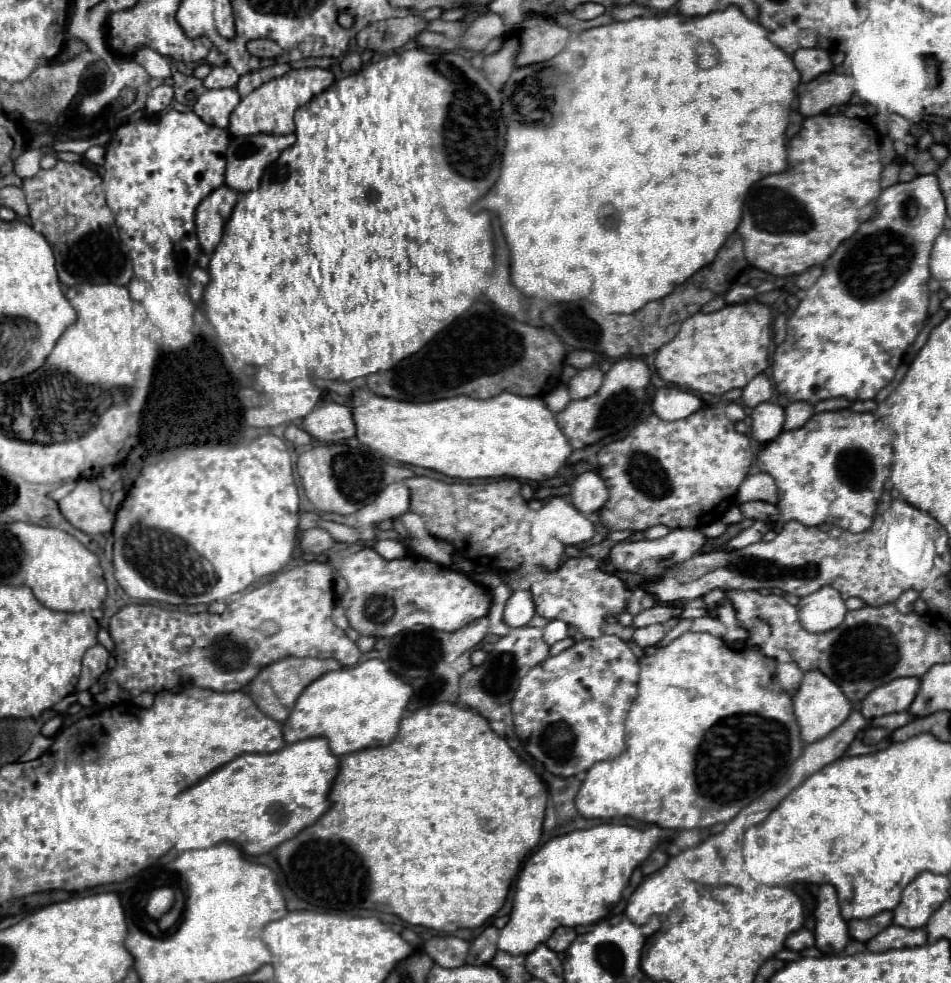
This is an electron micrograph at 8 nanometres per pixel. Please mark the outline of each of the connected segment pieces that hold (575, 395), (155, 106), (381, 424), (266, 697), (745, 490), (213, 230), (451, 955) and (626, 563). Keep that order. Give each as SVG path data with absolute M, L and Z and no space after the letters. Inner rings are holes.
M587 367L575 373L575 377L569 379L567 389L571 399L585 399L597 393L597 389L603 383L603 373L597 367Z
M159 85L159 87L155 87L147 95L147 105L145 105L147 115L163 111L171 103L171 99L173 99L173 87L171 85Z
M355 389L351 393L349 407L353 411L353 421L357 427L357 439L373 451L381 451L387 459L427 467L457 479L549 479L557 475L559 467L571 455L571 445L567 437L559 431L555 415L543 403L541 397L521 397L513 393L499 393L489 399L473 399L467 395L437 399L427 403L409 403L391 397L379 397L367 389Z
M285 657L285 659L279 659L267 667L263 667L259 671L259 675L251 681L249 685L249 695L251 699L255 701L255 705L271 719L283 723L289 713L293 711L295 707L295 701L297 697L301 695L301 691L313 683L315 679L319 679L323 673L329 673L329 671L335 671L339 669L341 665L335 661L335 659L313 659L313 657L305 657L305 659L299 659L299 657Z
M767 473L747 475L747 479L741 483L737 491L737 501L739 503L747 503L747 501L777 503L777 485L773 477Z
M225 185L215 189L199 203L195 213L195 227L203 253L211 255L213 249L217 247L223 235L223 227L231 217L235 203L237 203L237 193Z
M431 937L423 943L423 951L439 967L461 967L465 965L469 943L459 937Z
M673 529L669 535L655 541L621 541L611 549L611 563L619 571L631 571L641 577L655 577L663 573L667 567L679 565L693 557L705 543L705 535L699 529Z

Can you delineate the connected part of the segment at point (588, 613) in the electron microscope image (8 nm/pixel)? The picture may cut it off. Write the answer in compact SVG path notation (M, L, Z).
M575 557L567 559L553 573L535 573L535 569L527 569L525 575L531 581L531 593L535 597L537 615L547 619L561 619L567 625L577 627L585 639L597 639L601 635L601 625L609 615L617 615L625 611L629 591L611 573L603 573L597 567L597 561L591 557Z

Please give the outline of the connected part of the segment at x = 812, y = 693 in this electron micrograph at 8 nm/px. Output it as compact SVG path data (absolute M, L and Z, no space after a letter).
M817 669L805 673L803 683L801 683L797 695L793 697L793 707L795 707L799 727L801 727L801 739L805 743L815 743L815 741L823 739L827 733L831 733L835 727L839 727L851 713L851 703L843 695L841 687L837 683L833 683L831 679L827 679L827 675L823 675Z

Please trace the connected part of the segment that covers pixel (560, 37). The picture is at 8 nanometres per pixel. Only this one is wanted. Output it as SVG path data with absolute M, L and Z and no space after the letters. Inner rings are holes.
M527 19L521 23L521 53L515 65L525 67L533 63L543 63L553 59L565 49L569 41L569 31L561 25L551 25L539 19Z

